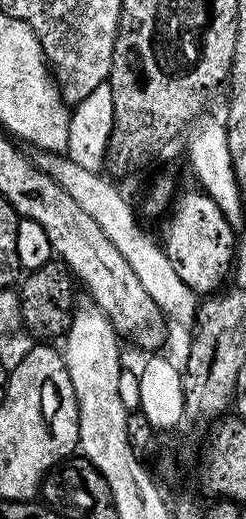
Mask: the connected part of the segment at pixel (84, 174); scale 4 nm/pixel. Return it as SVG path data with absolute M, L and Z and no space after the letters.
M43 153L38 157L40 158L37 159L39 168L49 177L53 177L53 181L57 181L57 185L61 185L61 189L65 189L65 193L69 193L69 197L73 197L73 201L77 201L77 205L81 205L81 209L85 209L85 213L89 213L89 217L93 217L97 225L101 225L101 233L105 233L105 237L109 237L109 241L117 245L117 253L121 253L121 257L129 261L129 269L137 273L137 278L141 280L145 293L149 293L149 297L157 301L157 305L168 320L174 324L177 322L188 327L192 326L197 319L198 296L173 270L173 261L169 261L162 246L156 240L154 243L143 232L143 227L135 220L135 215L131 212L126 197L106 179L106 174L81 169L77 161L67 158L63 153Z

